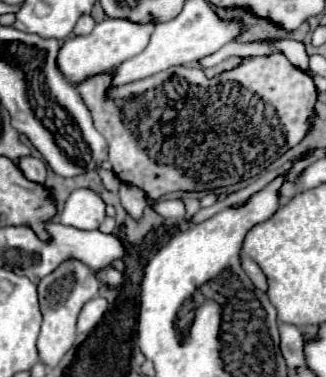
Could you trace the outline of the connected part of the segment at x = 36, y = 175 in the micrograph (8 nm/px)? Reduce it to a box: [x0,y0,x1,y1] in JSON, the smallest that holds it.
[18,157,46,183]

